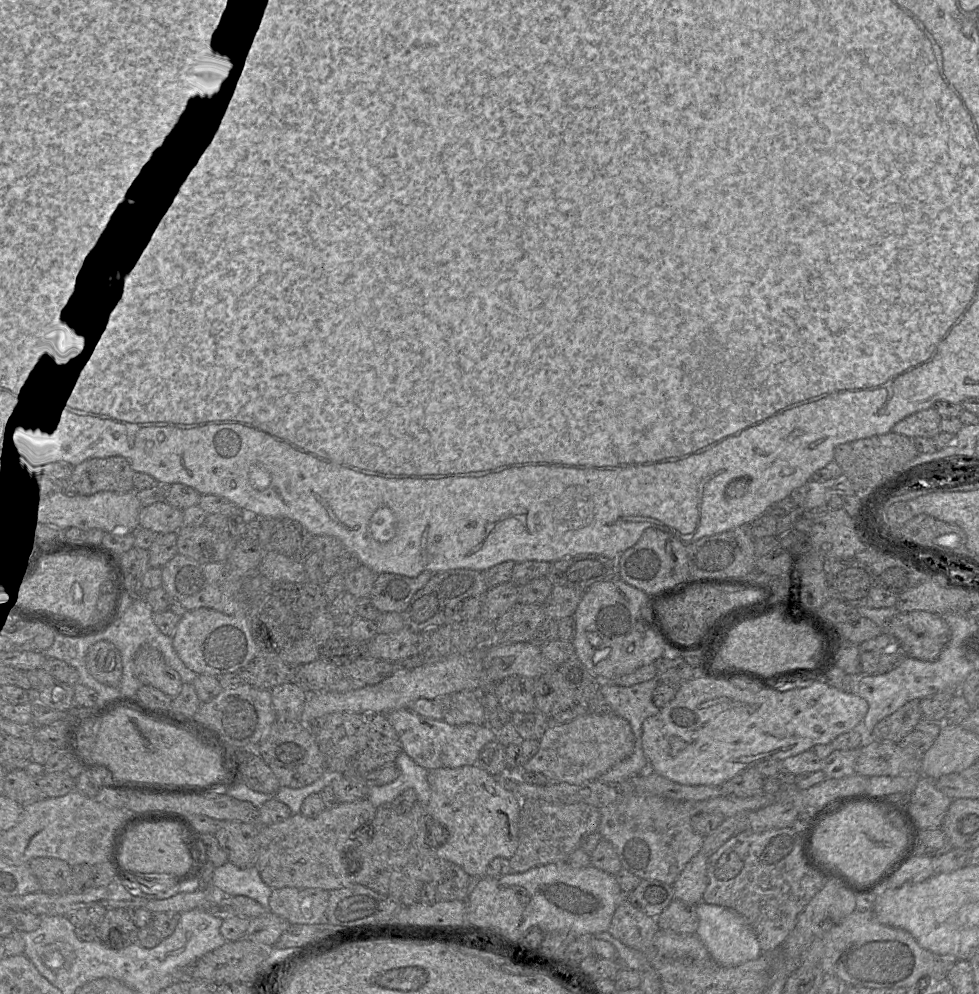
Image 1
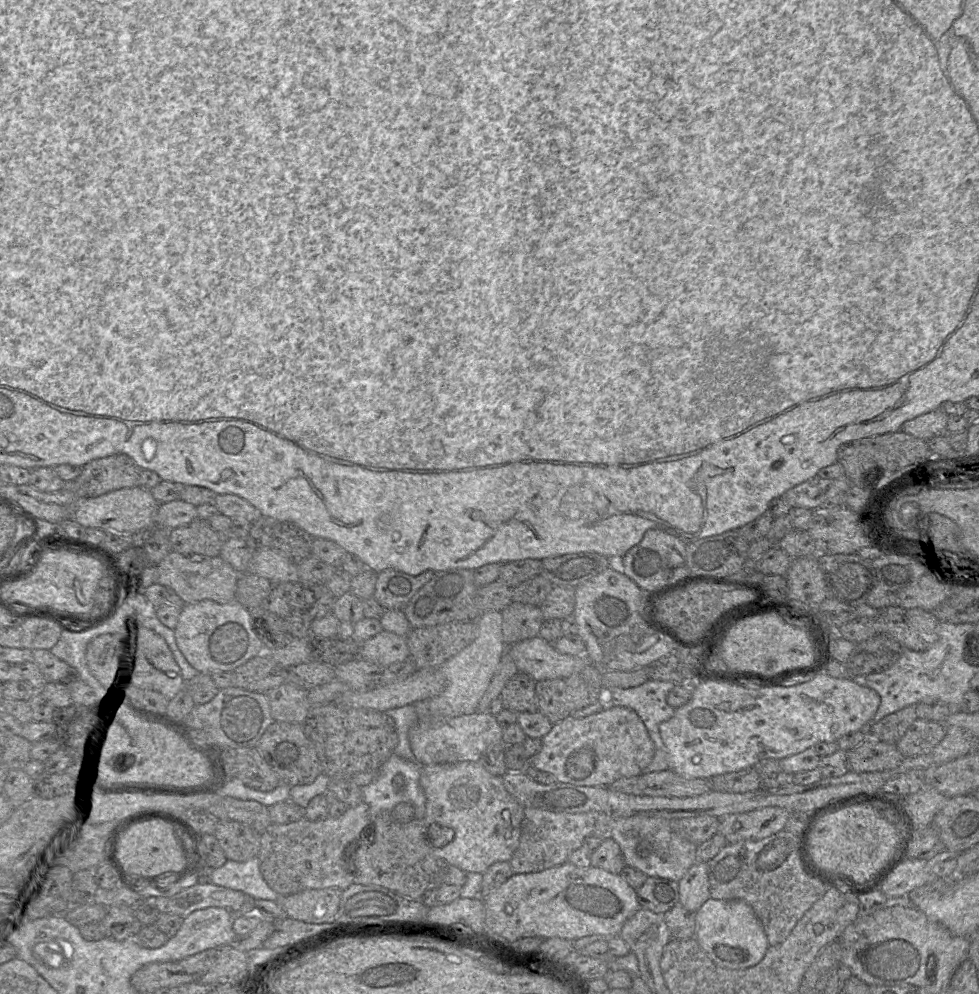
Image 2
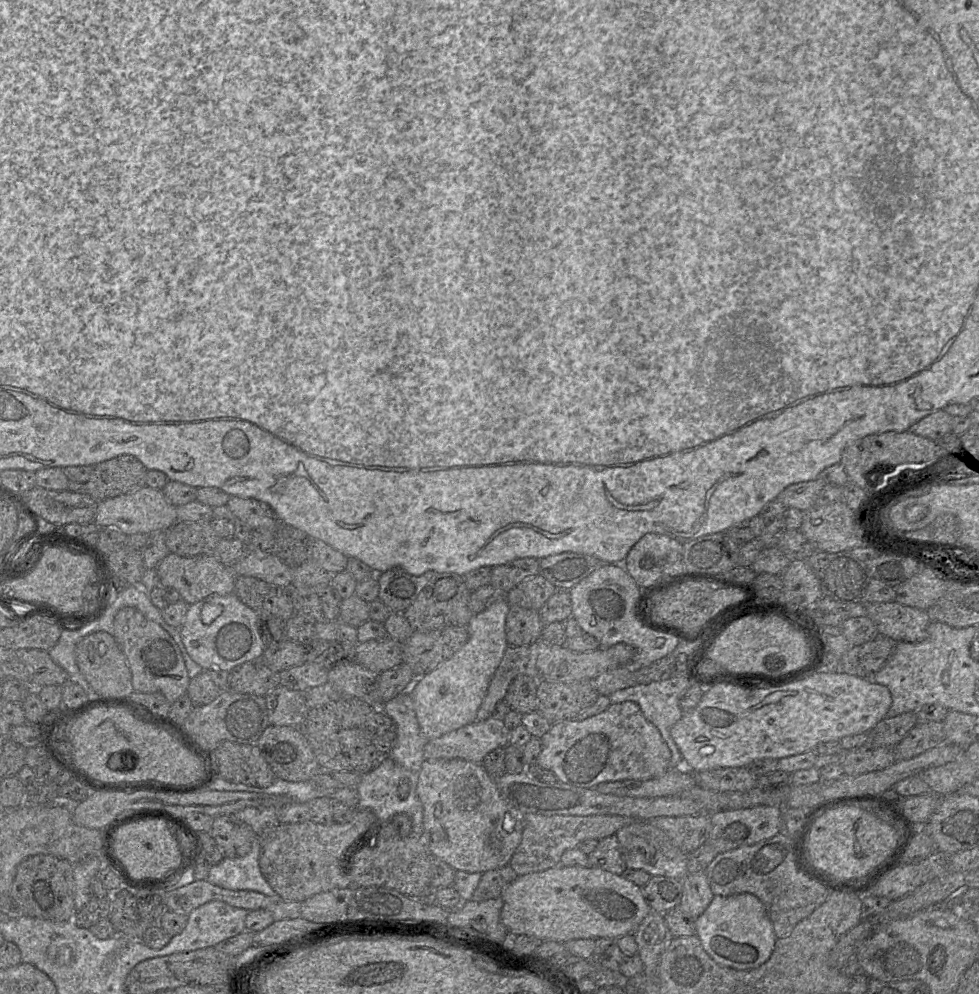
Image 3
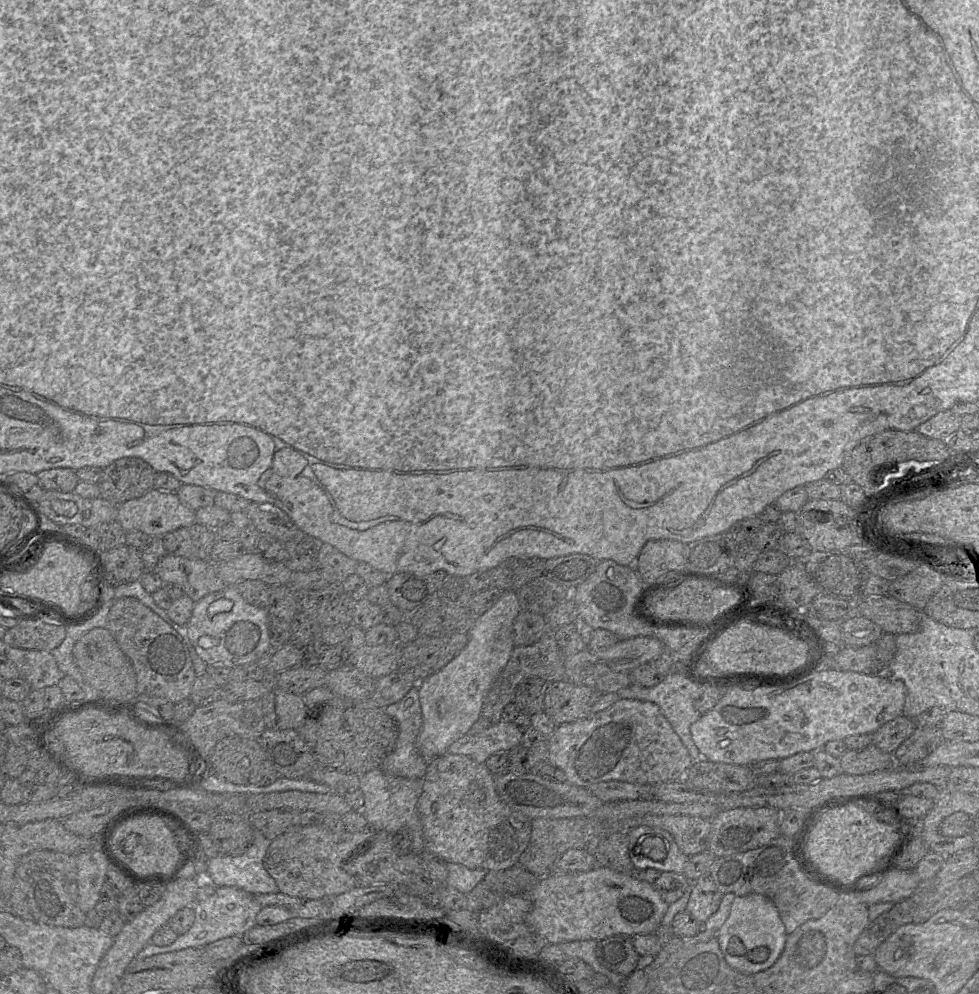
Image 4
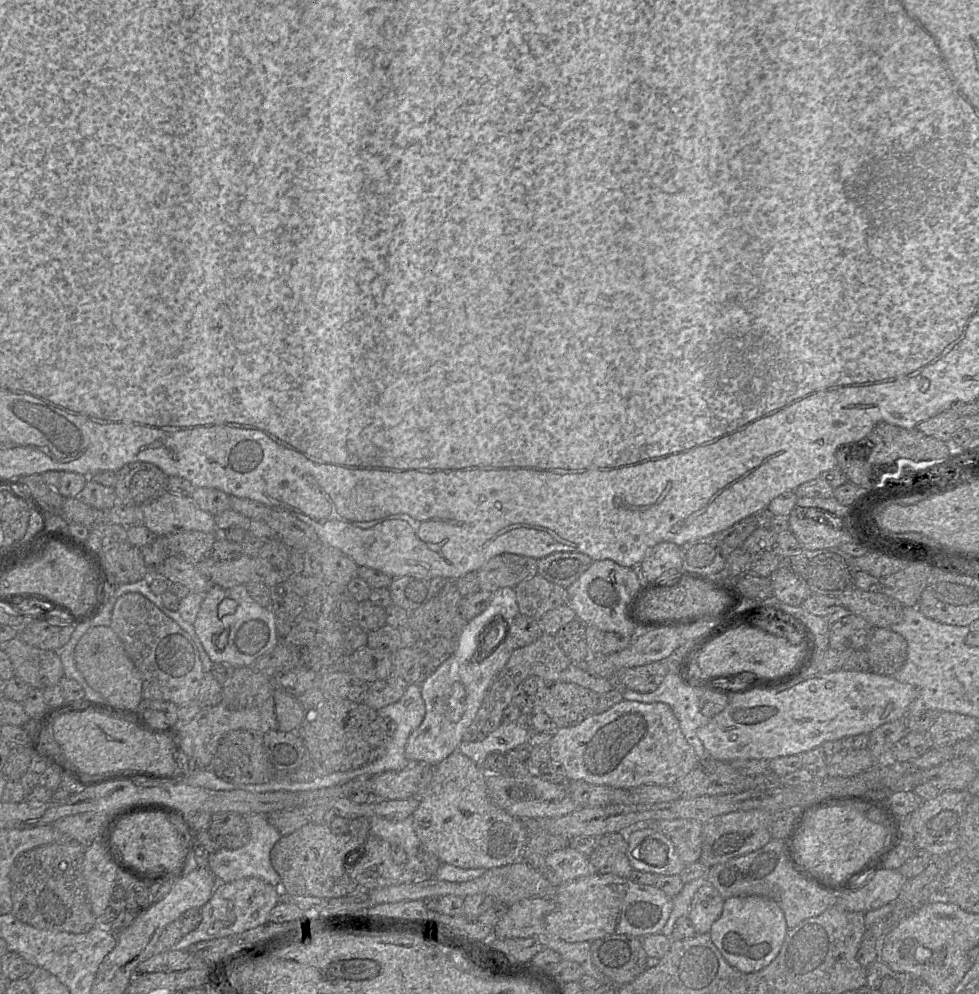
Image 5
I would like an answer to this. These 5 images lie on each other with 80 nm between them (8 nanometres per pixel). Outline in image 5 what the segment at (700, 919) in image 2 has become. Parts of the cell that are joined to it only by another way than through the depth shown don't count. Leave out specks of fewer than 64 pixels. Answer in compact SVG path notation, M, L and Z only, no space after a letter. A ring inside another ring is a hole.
M758 895L737 896L725 899L722 915L712 924L709 935L733 968L753 973L777 957L788 930L784 913L774 900Z

